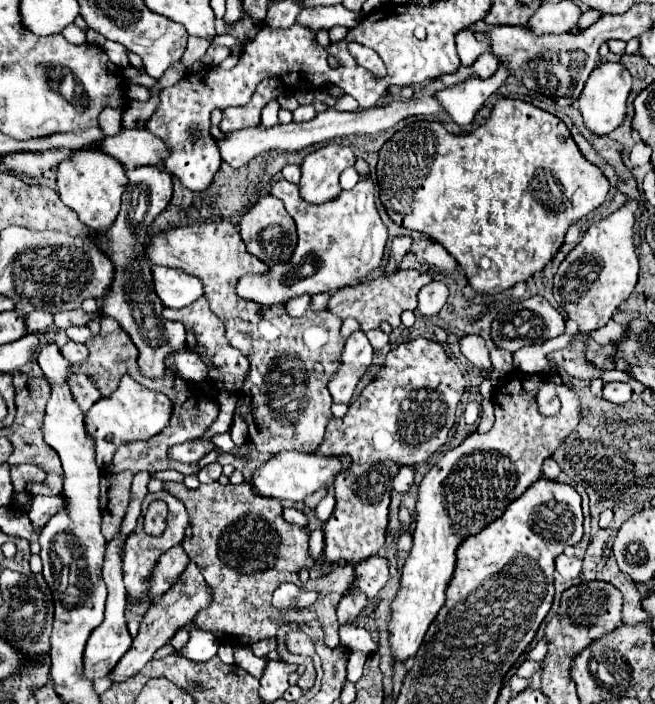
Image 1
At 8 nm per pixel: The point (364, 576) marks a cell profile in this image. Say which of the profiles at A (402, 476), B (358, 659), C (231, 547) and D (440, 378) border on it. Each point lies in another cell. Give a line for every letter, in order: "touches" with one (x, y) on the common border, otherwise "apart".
A: apart
B: apart
C: touches (353, 577)
D: touches (365, 558)

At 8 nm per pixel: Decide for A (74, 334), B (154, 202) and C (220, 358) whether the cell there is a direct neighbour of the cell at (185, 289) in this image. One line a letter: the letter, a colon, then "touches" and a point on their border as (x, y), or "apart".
A: apart
B: touches (154, 289)
C: touches (185, 306)

